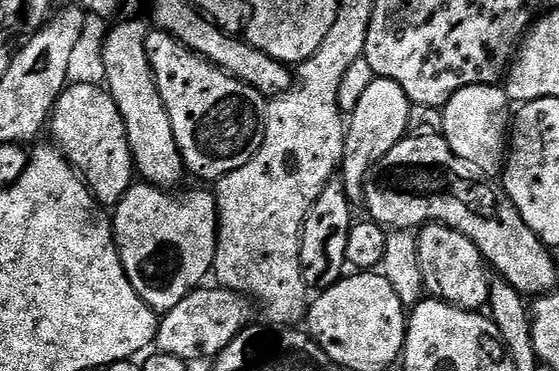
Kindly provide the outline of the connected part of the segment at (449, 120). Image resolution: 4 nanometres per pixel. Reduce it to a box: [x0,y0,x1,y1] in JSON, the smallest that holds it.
[443,84,510,174]

